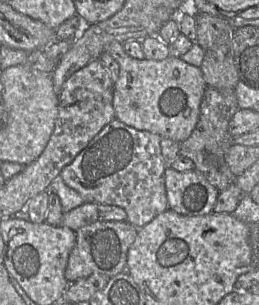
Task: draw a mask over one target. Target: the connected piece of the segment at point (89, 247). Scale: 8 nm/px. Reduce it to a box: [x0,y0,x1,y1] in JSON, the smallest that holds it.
[65,221,138,283]

